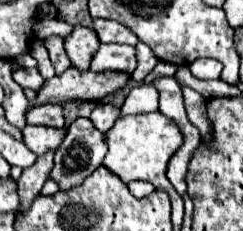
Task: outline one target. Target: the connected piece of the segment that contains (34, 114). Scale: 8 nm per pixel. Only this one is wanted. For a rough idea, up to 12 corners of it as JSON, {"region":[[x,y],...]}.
{"region":[[58,104],[34,106],[26,122],[34,126],[64,128]]}

